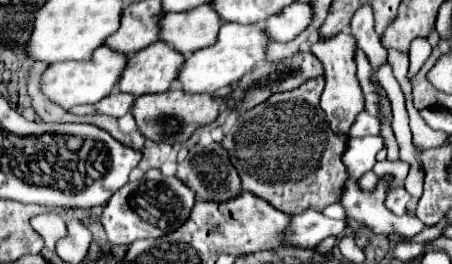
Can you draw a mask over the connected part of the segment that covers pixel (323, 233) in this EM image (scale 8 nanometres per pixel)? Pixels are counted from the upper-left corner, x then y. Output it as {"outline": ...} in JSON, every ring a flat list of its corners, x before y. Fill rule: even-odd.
{"outline":[[307,211,291,217,291,225,285,233,285,241,295,247,313,247,331,235,343,233,347,221,329,219,319,211]]}

